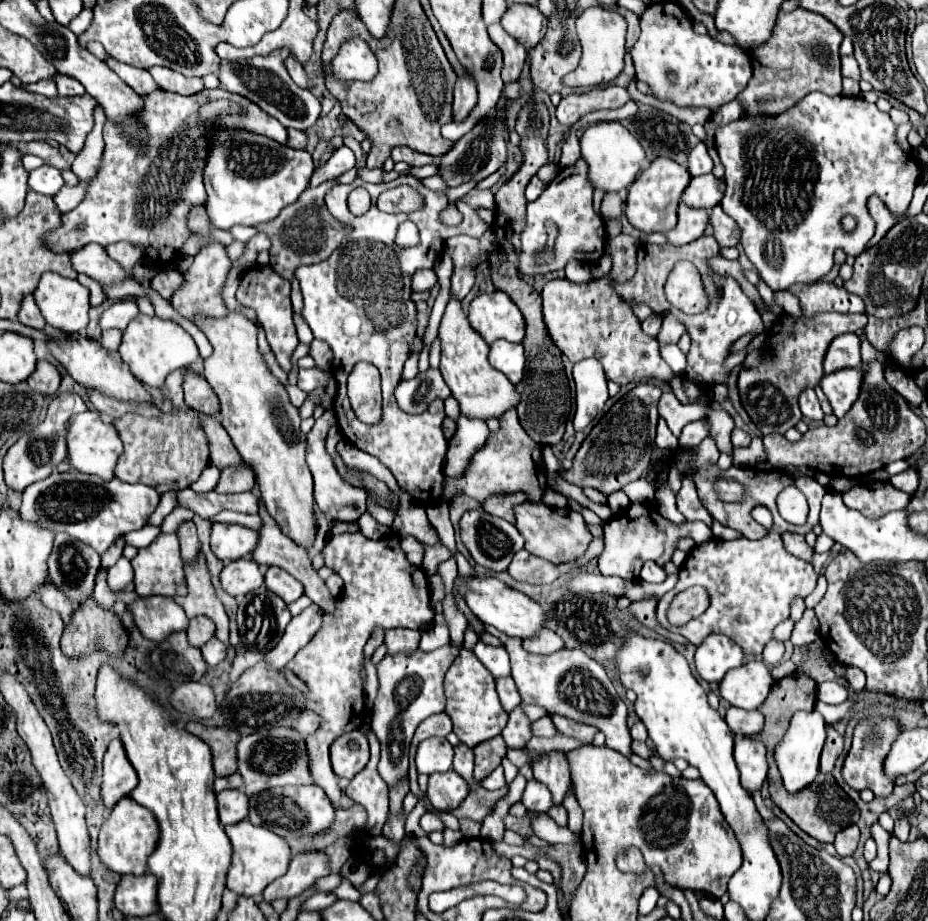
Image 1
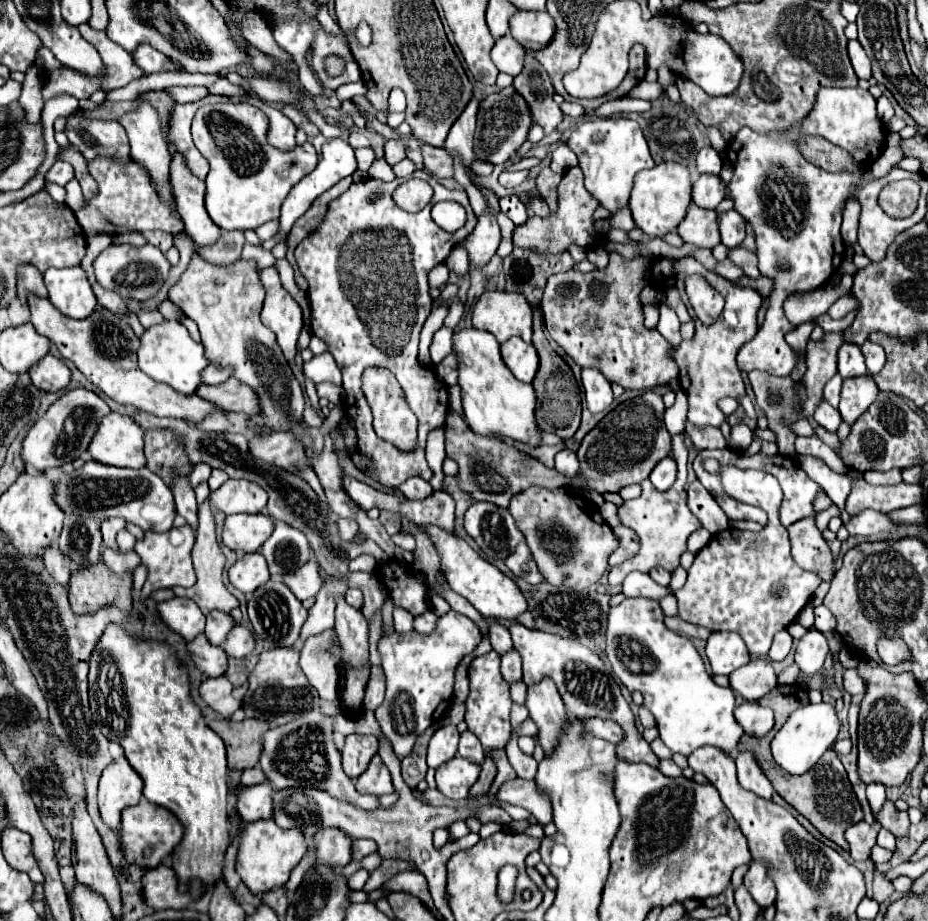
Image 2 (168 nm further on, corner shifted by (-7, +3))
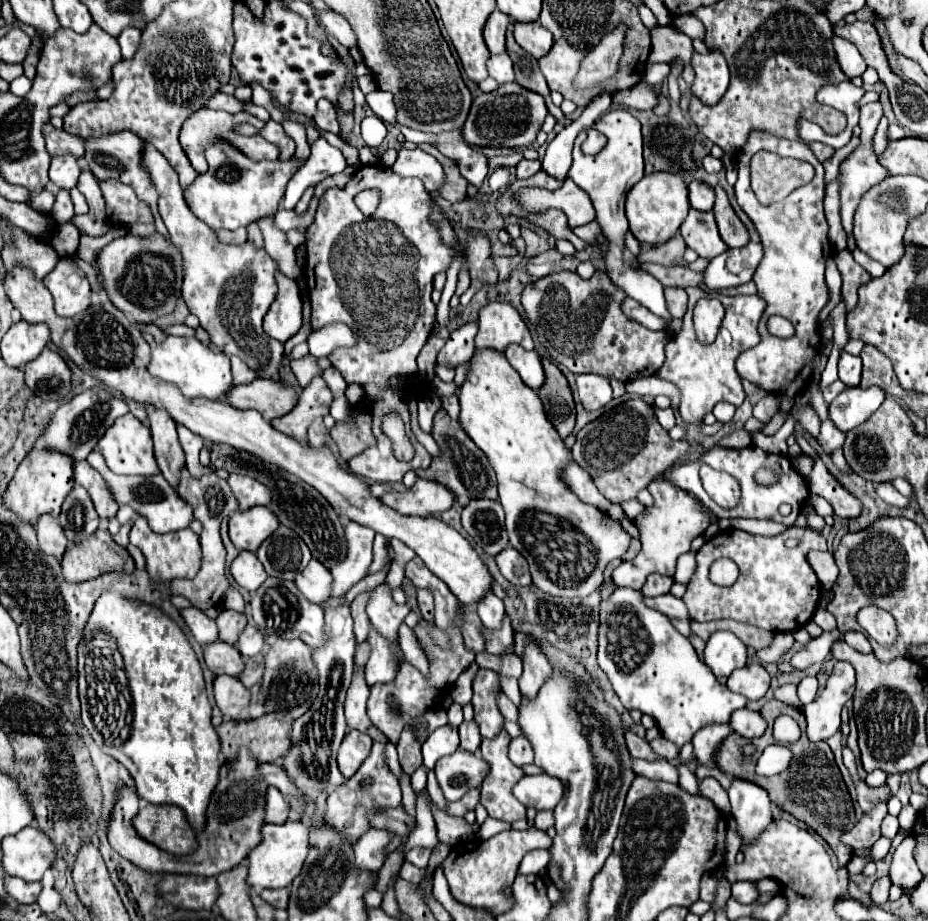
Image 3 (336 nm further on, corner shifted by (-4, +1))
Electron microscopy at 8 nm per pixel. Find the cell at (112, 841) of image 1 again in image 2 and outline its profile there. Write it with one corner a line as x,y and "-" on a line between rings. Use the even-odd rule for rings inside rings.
141,799
133,807
127,807
121,813
119,843
121,843
125,859
131,865
139,865
143,869
157,867
167,855
171,855
173,847
181,841
181,837
183,837
183,827
179,825
179,819
171,811
167,811
167,809
159,807
159,805
153,805
153,803
145,801
145,799

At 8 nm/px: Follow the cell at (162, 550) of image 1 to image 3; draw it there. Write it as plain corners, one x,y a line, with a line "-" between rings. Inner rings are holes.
138,517
130,529
130,543
140,547
140,551
144,553
148,573
154,581
170,581
170,579
178,579
178,577
192,579
200,571
202,551
200,551
198,535
192,529
182,529
176,533
164,533
162,535
162,533
150,531
146,517

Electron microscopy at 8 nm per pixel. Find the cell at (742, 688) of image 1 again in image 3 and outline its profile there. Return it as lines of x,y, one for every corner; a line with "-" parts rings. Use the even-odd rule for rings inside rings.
760,663
740,667
728,677
728,689
748,697
750,701
764,697
768,687
770,687
770,675

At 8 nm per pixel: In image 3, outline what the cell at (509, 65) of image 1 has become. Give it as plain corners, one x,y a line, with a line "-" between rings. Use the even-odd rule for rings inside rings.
506,53
492,55
488,59
486,67
488,67
488,75
492,79
496,79
500,85
514,81
514,67
512,67
512,61
510,61
510,57

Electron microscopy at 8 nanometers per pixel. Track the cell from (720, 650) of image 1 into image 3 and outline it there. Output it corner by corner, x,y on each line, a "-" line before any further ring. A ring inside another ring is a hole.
716,631
706,643
704,663
716,677
728,677
734,669
746,665
746,645
730,631

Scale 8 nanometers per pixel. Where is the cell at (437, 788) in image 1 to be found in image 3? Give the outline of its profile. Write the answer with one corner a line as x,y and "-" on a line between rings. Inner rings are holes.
458,749
452,755
446,755
436,765
436,779
448,801
462,799
470,789
482,785
484,777
490,771
490,765
476,753

